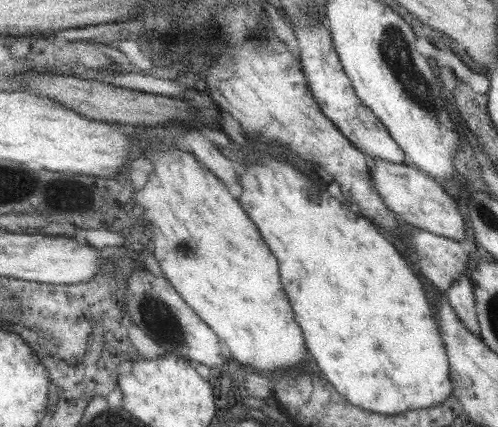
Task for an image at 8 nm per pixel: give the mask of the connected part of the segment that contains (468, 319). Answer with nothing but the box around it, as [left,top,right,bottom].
[444,274,481,334]

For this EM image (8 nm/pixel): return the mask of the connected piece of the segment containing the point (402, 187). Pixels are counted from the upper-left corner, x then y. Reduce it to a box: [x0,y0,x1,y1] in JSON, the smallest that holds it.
[371,159,466,242]

